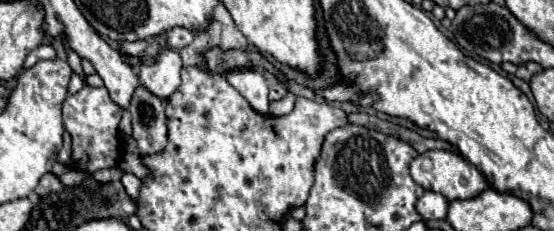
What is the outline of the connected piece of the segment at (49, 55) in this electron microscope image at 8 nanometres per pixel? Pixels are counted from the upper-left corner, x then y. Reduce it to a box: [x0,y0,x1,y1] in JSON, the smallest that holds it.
[24,44,56,70]

